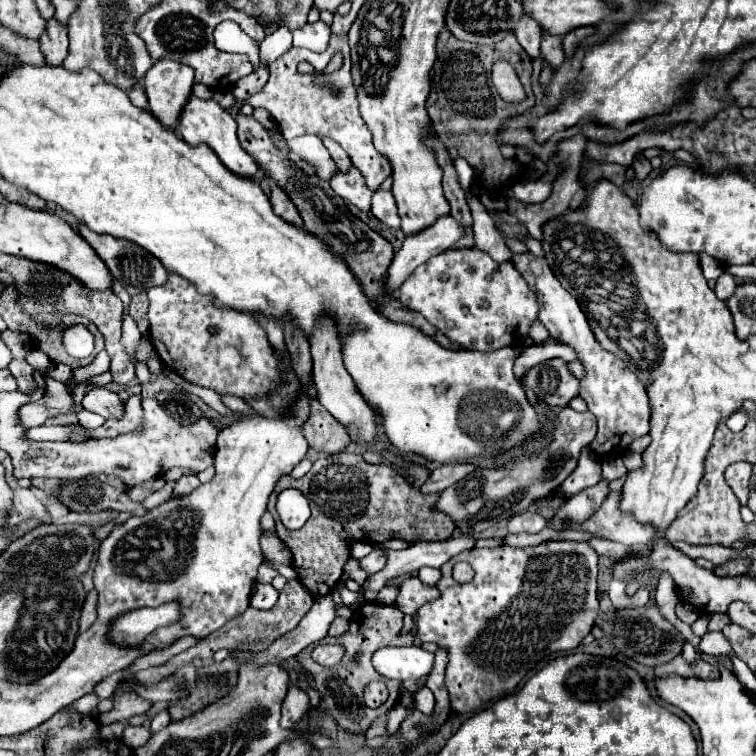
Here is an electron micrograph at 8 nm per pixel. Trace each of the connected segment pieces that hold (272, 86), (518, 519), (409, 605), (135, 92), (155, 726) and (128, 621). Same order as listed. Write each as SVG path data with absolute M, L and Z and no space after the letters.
M290 50L284 52L278 60L270 64L270 80L266 82L266 88L246 98L246 102L254 108L266 108L276 120L286 140L302 134L334 138L348 152L352 164L362 172L366 184L372 190L378 190L380 184L392 174L392 166L388 158L374 148L372 132L368 130L366 122L360 116L358 90L350 74L350 52L344 54L342 68L332 74L324 74L324 72L300 74L296 64L298 62L290 60Z
M528 510L528 512L522 512L522 514L516 514L508 520L508 530L512 534L520 534L520 532L540 532L542 528L546 526L546 520L534 512L534 510Z
M406 578L400 586L400 594L396 598L396 606L408 614L414 616L418 612L420 606L424 606L426 602L432 602L440 596L440 590L434 586L428 586L424 582L420 582L418 578Z
M134 86L134 88L128 92L128 98L132 100L134 106L138 106L138 108L148 108L148 100L146 100L146 94L144 94L144 88L142 88L142 86Z
M162 710L160 714L156 714L154 718L152 718L152 722L150 722L150 732L154 734L154 732L158 732L158 730L162 730L164 726L168 726L170 724L170 716L168 716L168 710Z
M168 602L158 608L140 608L120 616L112 624L110 638L122 646L138 646L142 640L160 626L170 626L178 620L178 604Z

